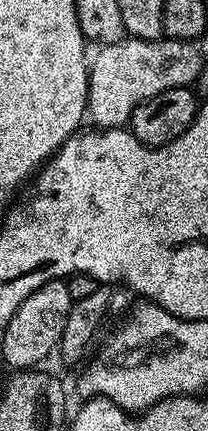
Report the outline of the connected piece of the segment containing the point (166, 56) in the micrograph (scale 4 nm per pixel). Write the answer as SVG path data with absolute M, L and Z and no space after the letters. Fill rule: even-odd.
M128 37L116 45L103 46L97 52L100 54L94 59L91 58L86 117L95 128L118 129L127 126L132 120L134 107L181 84L180 77L176 74L176 65L172 62L176 57L177 46L172 43L164 44ZM160 57L164 61L160 61Z

